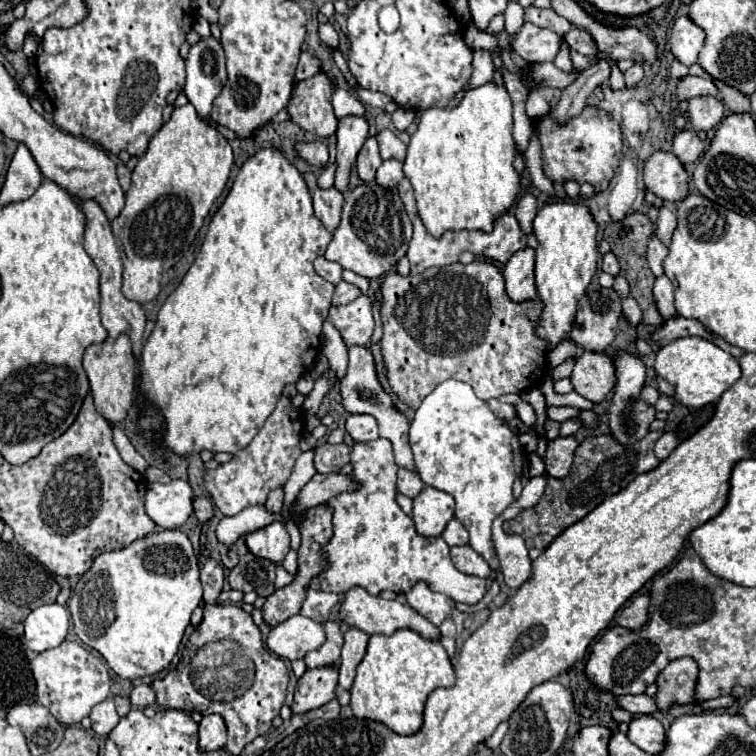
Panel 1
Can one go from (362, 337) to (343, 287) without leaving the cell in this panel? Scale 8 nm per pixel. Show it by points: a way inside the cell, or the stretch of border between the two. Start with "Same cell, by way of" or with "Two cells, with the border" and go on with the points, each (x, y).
Two cells, with the border (331, 306), (348, 305), (362, 294)

